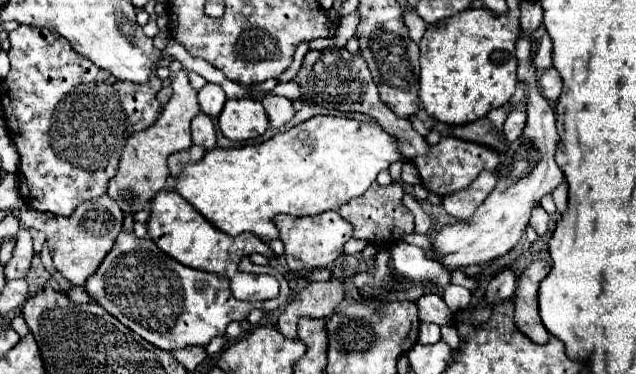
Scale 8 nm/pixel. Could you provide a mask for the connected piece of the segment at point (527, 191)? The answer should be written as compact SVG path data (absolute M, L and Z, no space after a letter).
M520 36L516 42L516 58L518 58L517 76L519 82L528 84L528 120L522 136L512 142L506 152L502 154L502 164L498 166L498 184L488 194L488 198L482 202L478 212L474 214L474 220L470 224L450 224L440 230L440 234L434 240L434 258L442 260L446 268L460 268L470 264L488 262L500 256L506 256L514 246L520 242L530 214L534 208L540 206L540 200L548 194L552 194L562 182L564 174L558 168L554 156L558 150L558 130L556 130L556 116L552 106L546 98L542 98L540 88L537 86L539 76L530 64L532 46L528 36Z

